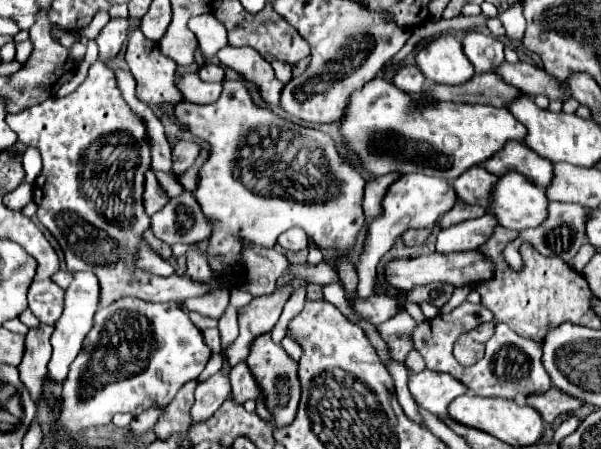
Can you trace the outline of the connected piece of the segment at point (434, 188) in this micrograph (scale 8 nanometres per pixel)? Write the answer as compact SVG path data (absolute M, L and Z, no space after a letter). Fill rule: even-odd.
M412 173L412 175L398 177L386 189L386 195L382 199L382 213L380 213L380 217L376 217L376 221L372 221L368 225L368 231L366 231L366 237L364 237L364 245L362 245L362 253L360 253L358 265L356 265L356 271L360 275L358 295L360 297L374 295L374 287L376 287L374 271L378 267L378 261L382 259L382 255L386 251L390 251L394 241L404 231L432 227L438 221L440 215L444 215L446 211L452 209L454 203L456 203L456 193L454 193L452 185L448 181L444 181L444 179L428 177L428 175L422 175L422 173Z

